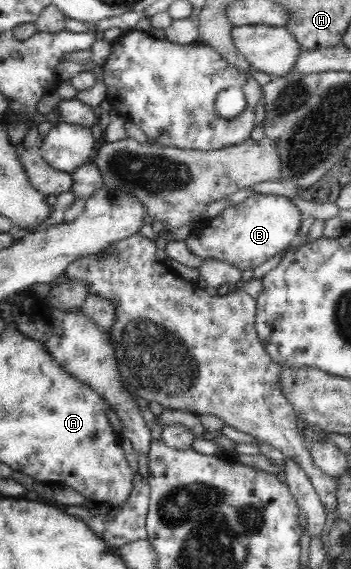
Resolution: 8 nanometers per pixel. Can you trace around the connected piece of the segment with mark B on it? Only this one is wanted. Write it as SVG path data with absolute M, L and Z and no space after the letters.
M256 192L240 206L225 208L219 215L209 219L208 226L198 234L198 238L190 234L184 241L194 256L201 259L215 258L241 271L253 271L275 254L288 250L289 244L299 238L304 217L290 200Z

